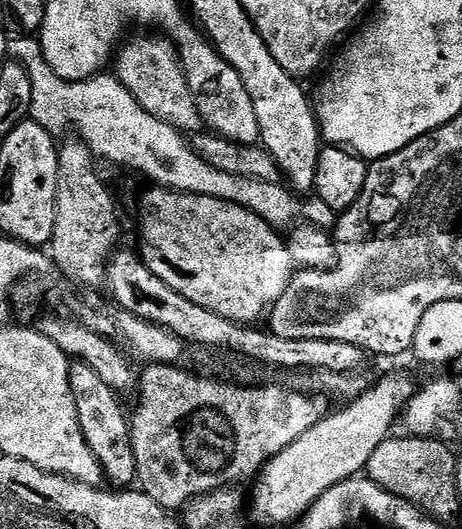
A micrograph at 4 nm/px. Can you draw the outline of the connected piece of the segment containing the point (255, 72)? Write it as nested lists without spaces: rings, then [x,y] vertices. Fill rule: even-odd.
[[[249,17],[239,21],[241,23],[237,25],[227,23],[227,33],[223,33],[223,25],[215,29],[206,27],[203,31],[211,31],[208,40],[213,48],[240,75],[246,85],[254,101],[262,146],[274,156],[292,190],[299,195],[307,192],[310,194],[315,189],[318,157],[323,148],[316,108],[314,104],[312,107],[308,95],[300,86],[302,84],[290,73],[283,71],[283,67],[279,67],[275,55],[271,55],[253,20]]]

